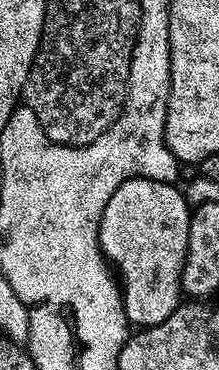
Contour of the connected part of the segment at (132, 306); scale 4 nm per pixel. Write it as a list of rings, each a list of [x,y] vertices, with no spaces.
[[[130,178],[128,183],[130,186],[121,182],[116,188],[111,196],[114,202],[108,200],[110,210],[102,213],[98,241],[103,254],[110,250],[106,258],[111,254],[126,254],[116,265],[118,270],[126,266],[126,271],[120,274],[124,283],[126,321],[145,328],[168,320],[180,305],[178,294],[183,293],[182,269],[186,266],[192,210],[186,207],[187,195],[183,191],[182,195],[177,185],[147,178]]]

